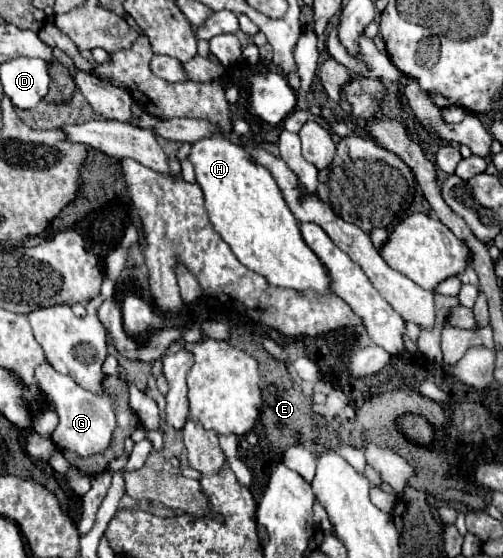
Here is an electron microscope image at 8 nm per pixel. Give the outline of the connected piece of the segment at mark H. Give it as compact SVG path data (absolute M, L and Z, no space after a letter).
M224 137L196 141L188 159L194 163L196 183L204 191L210 223L242 265L260 273L274 287L286 287L298 293L332 293L326 267L322 267L318 255L306 247L300 233L300 221L290 213L268 169L258 165L242 147Z

